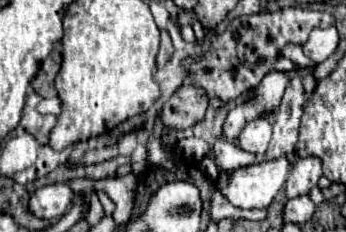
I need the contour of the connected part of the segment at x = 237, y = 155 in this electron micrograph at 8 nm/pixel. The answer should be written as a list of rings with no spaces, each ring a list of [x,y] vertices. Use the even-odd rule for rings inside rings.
[[[218,140],[212,148],[212,154],[216,156],[216,164],[222,170],[234,170],[240,166],[248,166],[248,164],[256,164],[258,158],[254,154],[244,152],[242,148],[238,148],[236,144],[228,142],[228,140]]]

